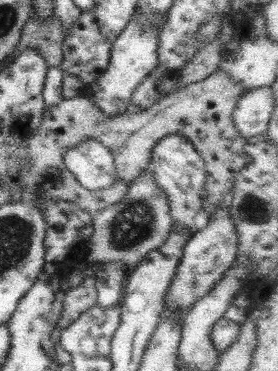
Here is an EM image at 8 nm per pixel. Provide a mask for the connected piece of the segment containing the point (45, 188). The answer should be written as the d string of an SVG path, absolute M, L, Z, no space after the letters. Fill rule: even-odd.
M218 67L216 72L204 80L183 85L145 110L129 110L115 117L102 114L101 109L85 96L64 98L59 104L45 108L41 125L33 131L33 135L25 139L29 155L25 157L27 165L21 167L20 180L37 197L49 196L53 202L73 202L93 219L100 210L121 201L129 190L129 184L147 170L147 163L158 140L169 134L181 134L193 144L204 160L208 177L201 211L211 217L211 213L228 200L235 174L249 160L243 150L246 139L233 123L233 110L241 95L243 85L234 82ZM93 139L111 152L117 168L116 184L107 189L89 190L80 186L74 175L66 169L63 160L63 153L67 149Z

